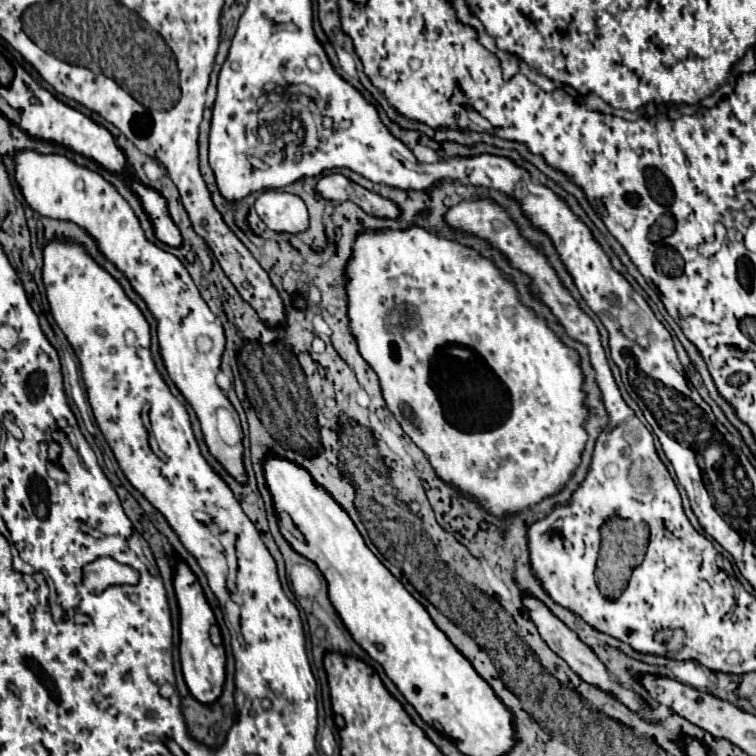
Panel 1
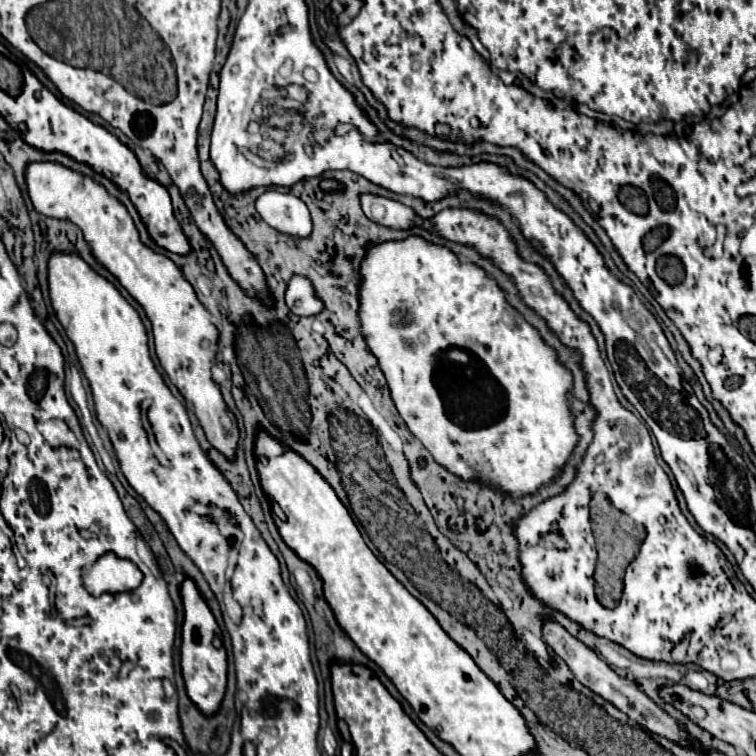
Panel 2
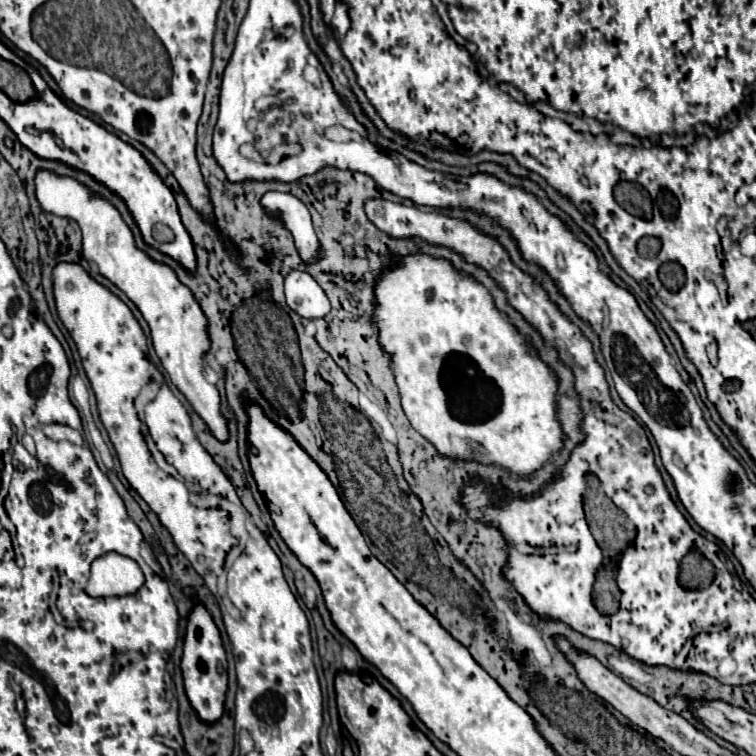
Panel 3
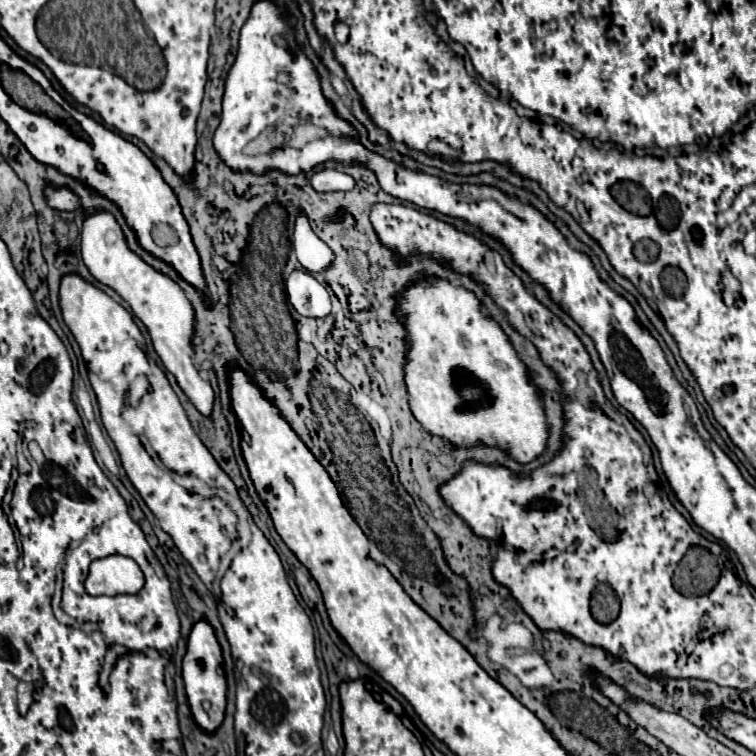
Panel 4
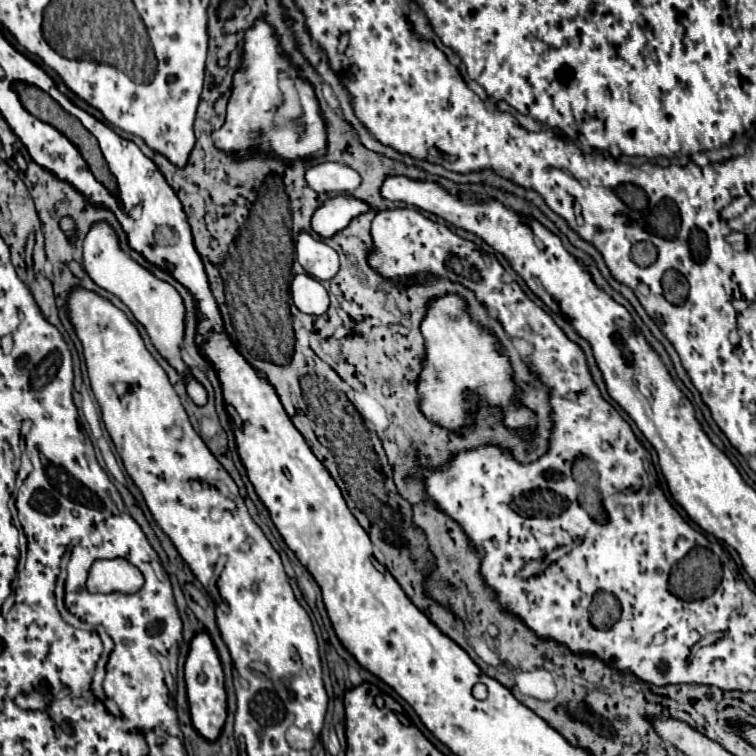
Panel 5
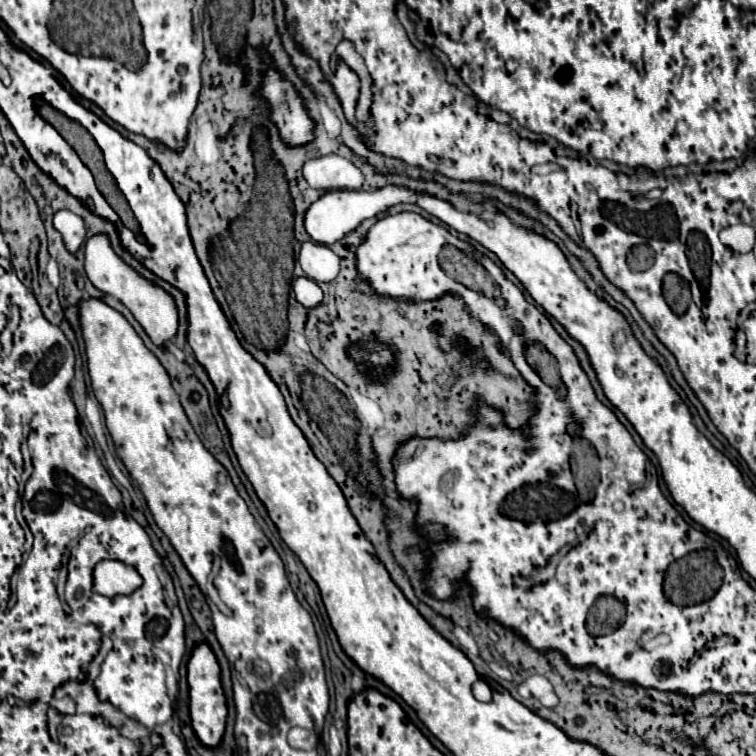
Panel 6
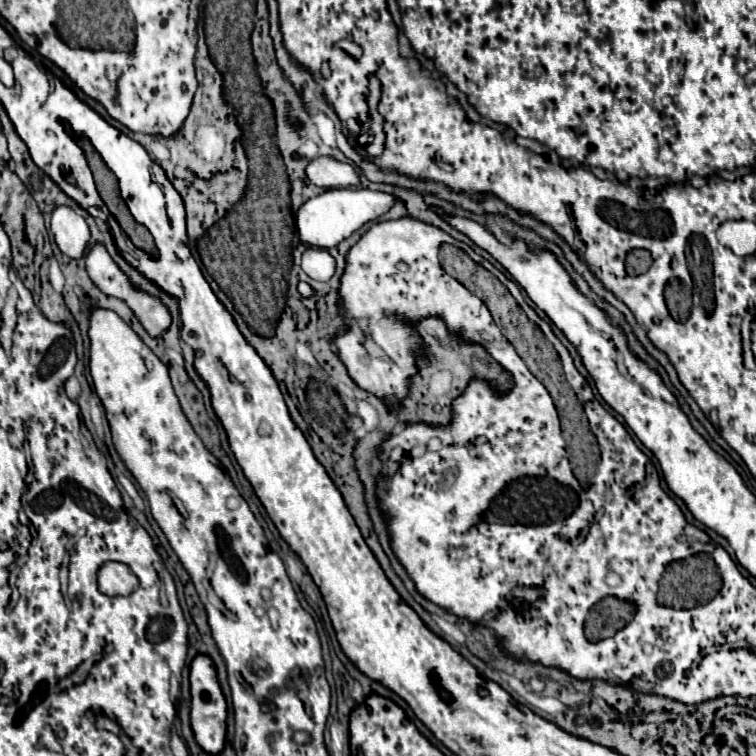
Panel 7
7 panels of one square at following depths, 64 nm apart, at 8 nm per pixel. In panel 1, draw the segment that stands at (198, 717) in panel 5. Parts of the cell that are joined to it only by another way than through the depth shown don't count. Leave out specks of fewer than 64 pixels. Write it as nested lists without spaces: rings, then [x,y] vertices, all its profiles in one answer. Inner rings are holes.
[[[180,558],[176,560],[178,560],[178,568],[174,576],[174,590],[180,604],[180,662],[182,662],[184,680],[188,684],[190,694],[198,702],[214,704],[222,694],[222,686],[226,678],[226,654],[222,646],[214,646],[210,642],[210,628],[216,624],[216,618],[210,604],[206,602],[206,596],[196,576]]]

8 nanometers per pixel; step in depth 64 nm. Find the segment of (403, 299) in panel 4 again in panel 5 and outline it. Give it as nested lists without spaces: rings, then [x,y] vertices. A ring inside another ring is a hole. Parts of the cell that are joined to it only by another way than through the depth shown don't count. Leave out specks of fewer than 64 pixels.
[[[444,296],[434,300],[428,306],[426,318],[420,324],[422,336],[426,340],[426,362],[422,364],[422,374],[418,380],[420,408],[424,416],[432,418],[436,424],[446,426],[452,432],[466,422],[466,410],[472,402],[462,398],[464,390],[472,390],[482,394],[492,406],[502,406],[504,422],[508,428],[524,428],[534,424],[534,416],[530,410],[512,404],[512,370],[506,360],[496,350],[496,340],[480,326],[476,326],[464,310],[464,302],[458,296]]]

